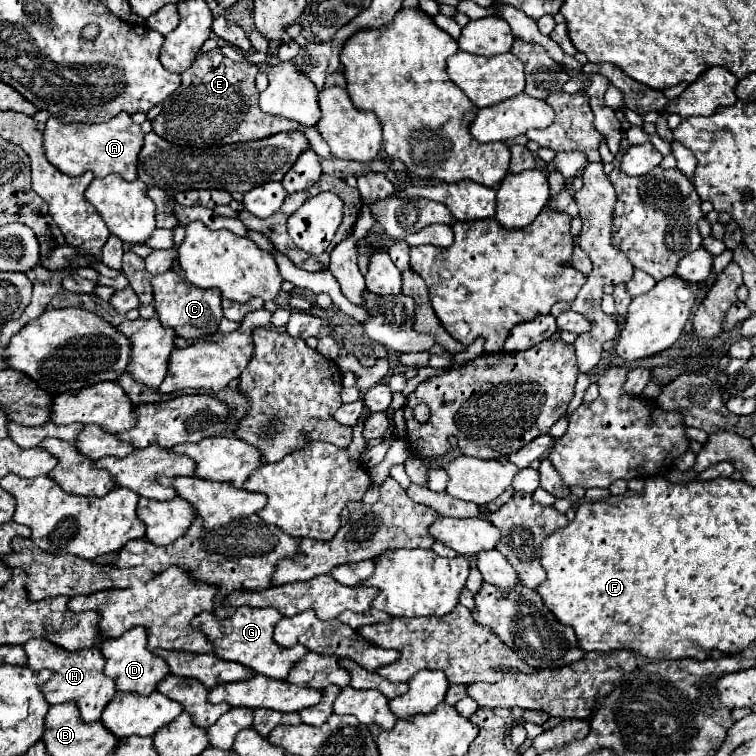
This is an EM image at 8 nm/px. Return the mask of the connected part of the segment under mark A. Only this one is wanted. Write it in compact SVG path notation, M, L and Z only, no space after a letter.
M119 113L115 115L115 119L99 125L93 123L65 125L59 123L55 117L49 117L43 129L43 151L47 161L71 177L91 171L95 177L117 173L125 181L133 181L137 177L137 155L141 147L143 147L141 127L135 125L127 113Z

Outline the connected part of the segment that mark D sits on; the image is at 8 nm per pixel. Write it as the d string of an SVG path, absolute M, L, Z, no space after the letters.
M133 627L131 631L125 631L121 637L103 641L99 645L99 649L105 657L103 673L115 681L117 691L151 695L155 691L157 683L167 675L167 665L163 663L163 659L159 659L157 655L147 651L145 645L147 645L147 633L143 631L143 627Z

